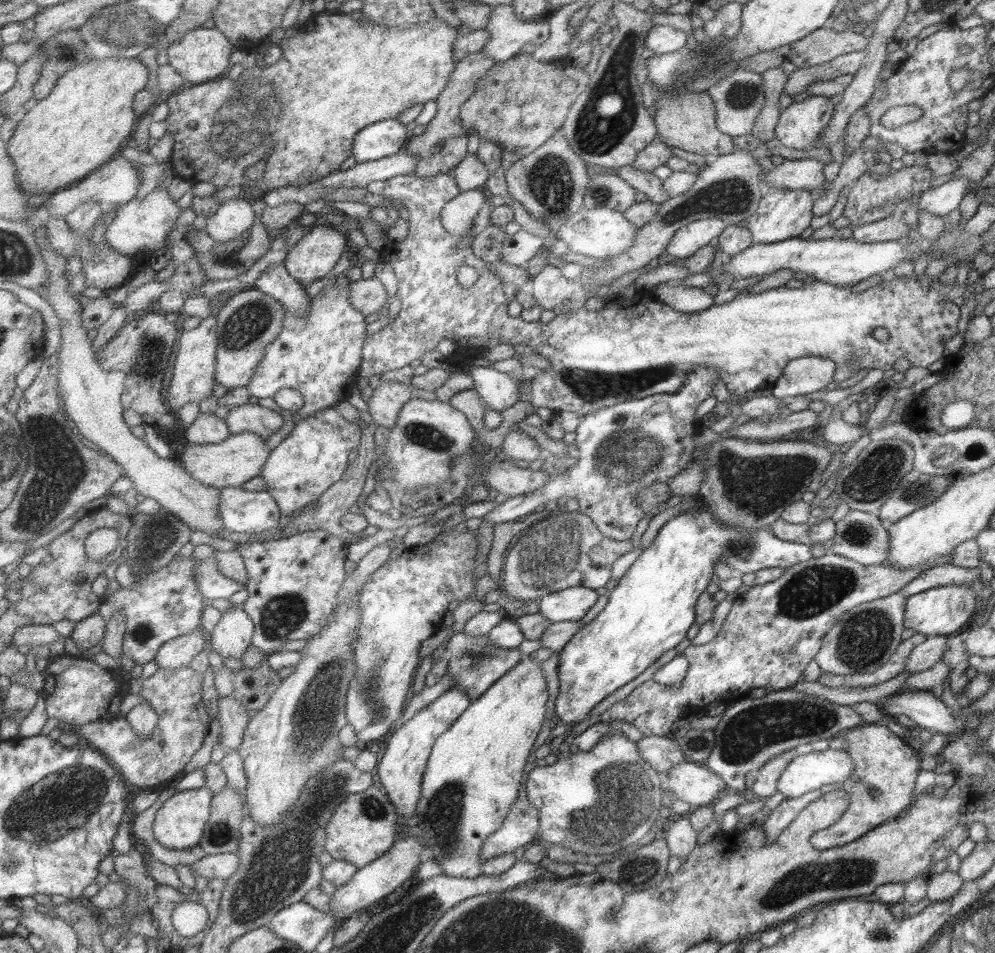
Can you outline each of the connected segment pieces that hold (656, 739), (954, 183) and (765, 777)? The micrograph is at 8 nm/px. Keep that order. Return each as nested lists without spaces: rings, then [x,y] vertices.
[[[669,735],[641,737],[636,742],[636,747],[639,756],[663,774],[668,774],[672,766],[686,760],[679,745]]]
[[[953,178],[936,188],[925,190],[917,203],[917,211],[924,210],[945,217],[951,210],[957,209],[967,193],[968,182],[967,178]]]
[[[786,750],[782,752],[779,756],[772,758],[769,762],[765,763],[759,770],[755,772],[756,780],[752,786],[745,788],[745,793],[748,794],[752,799],[757,799],[761,797],[768,797],[775,792],[777,779],[781,776],[783,769],[786,764],[793,758],[794,753],[792,750]]]

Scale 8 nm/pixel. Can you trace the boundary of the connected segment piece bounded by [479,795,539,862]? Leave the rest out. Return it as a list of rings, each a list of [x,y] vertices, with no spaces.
[[[517,795],[501,824],[480,844],[479,859],[485,862],[494,856],[512,853],[518,846],[532,844],[536,840],[538,828],[538,812],[530,804],[528,805],[527,798]]]

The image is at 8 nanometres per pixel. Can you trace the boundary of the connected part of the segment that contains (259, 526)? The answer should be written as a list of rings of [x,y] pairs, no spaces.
[[[233,486],[220,489],[217,518],[224,530],[265,534],[277,528],[280,513],[266,490],[253,492]]]

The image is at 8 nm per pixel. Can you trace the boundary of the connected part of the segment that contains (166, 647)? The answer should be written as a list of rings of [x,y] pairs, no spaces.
[[[200,626],[161,644],[155,651],[153,662],[159,669],[167,671],[187,667],[193,656],[199,654],[205,644],[207,644],[207,637]]]

